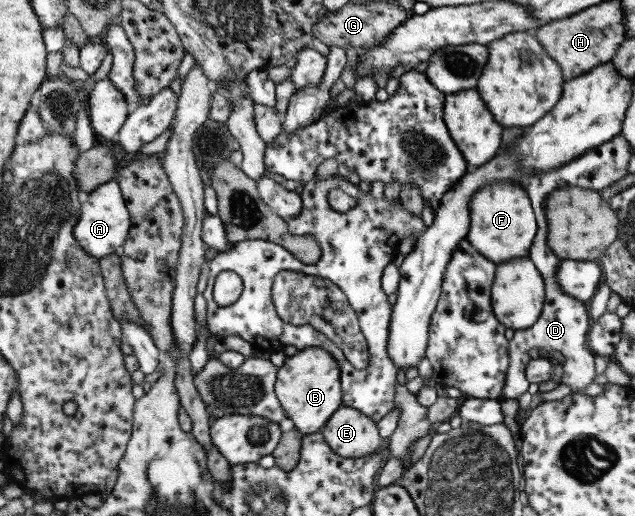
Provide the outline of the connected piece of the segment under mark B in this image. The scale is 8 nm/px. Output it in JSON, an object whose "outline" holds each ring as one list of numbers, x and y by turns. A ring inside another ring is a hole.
{"outline":[[304,347,297,349,297,353,286,356,281,369,276,370,276,380,274,383,274,394,278,399,280,407,286,415,293,421,294,429,301,434,319,432,325,425,329,416,341,406,341,388,339,379,339,366,337,362,324,349,320,347]]}

